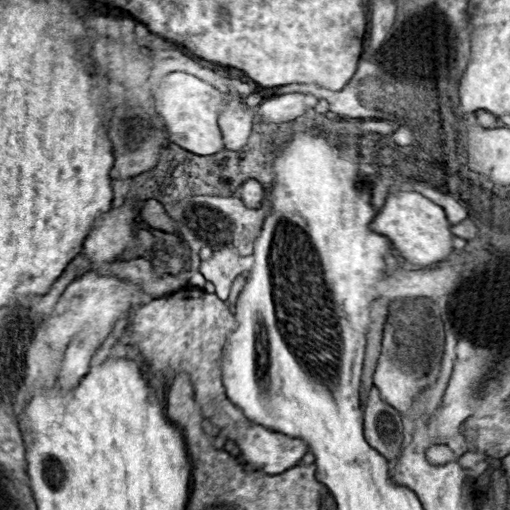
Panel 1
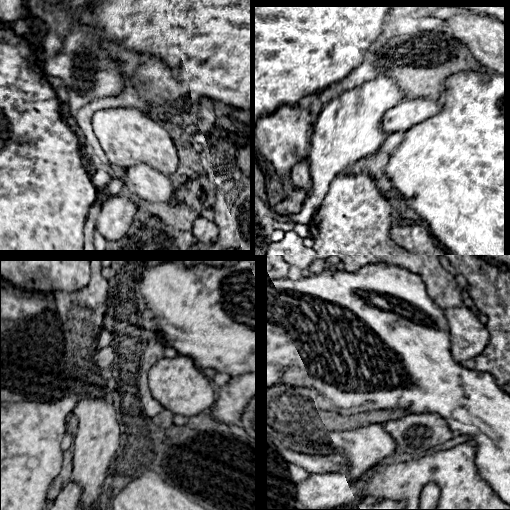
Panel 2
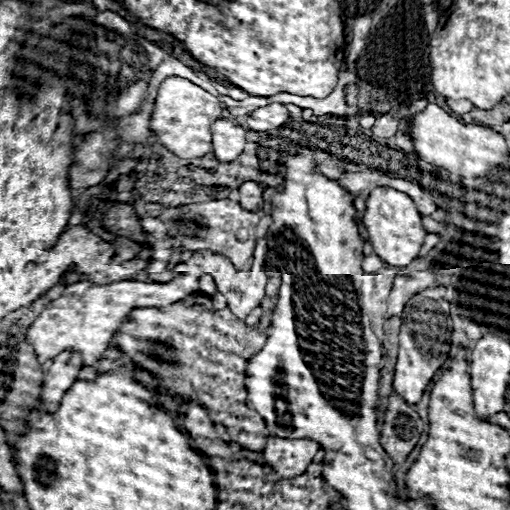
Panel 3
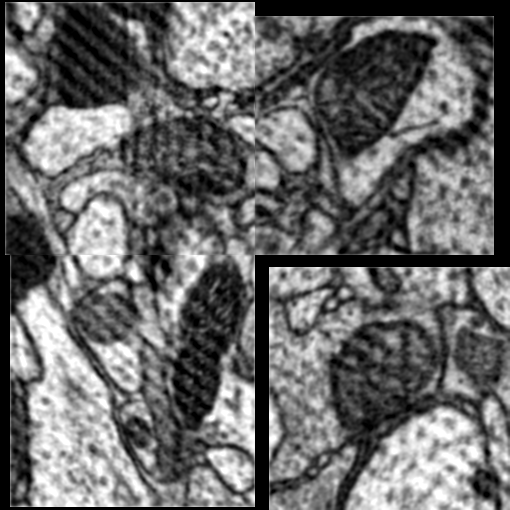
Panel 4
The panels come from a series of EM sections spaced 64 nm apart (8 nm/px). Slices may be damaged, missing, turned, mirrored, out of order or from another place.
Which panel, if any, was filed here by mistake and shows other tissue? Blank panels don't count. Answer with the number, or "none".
none

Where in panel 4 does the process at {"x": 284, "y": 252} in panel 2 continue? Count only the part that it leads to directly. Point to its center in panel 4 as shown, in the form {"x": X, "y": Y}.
{"x": 303, "y": 311}

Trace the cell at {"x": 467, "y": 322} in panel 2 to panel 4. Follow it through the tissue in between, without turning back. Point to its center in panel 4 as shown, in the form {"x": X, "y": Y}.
{"x": 235, "y": 469}

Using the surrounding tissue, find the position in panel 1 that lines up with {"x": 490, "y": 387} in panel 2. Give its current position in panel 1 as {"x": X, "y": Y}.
{"x": 332, "y": 482}

